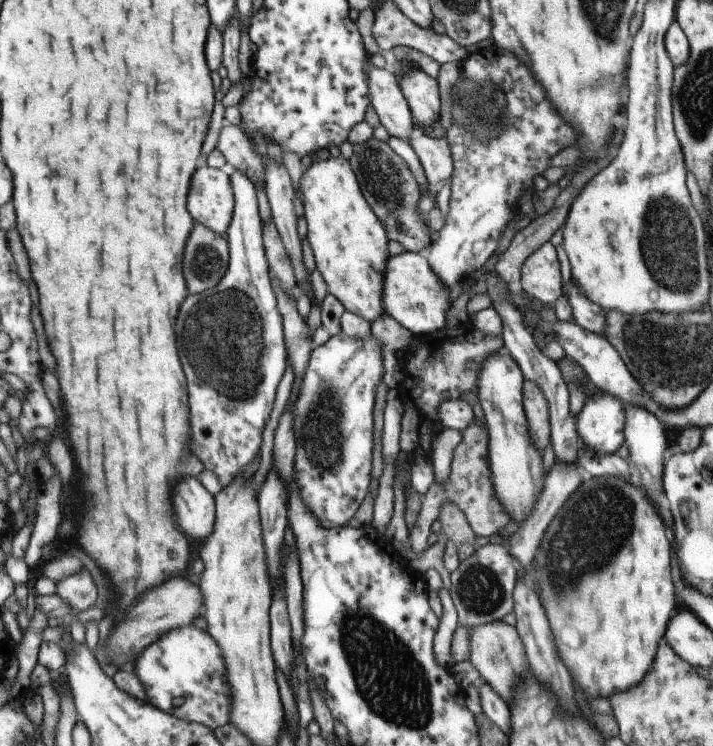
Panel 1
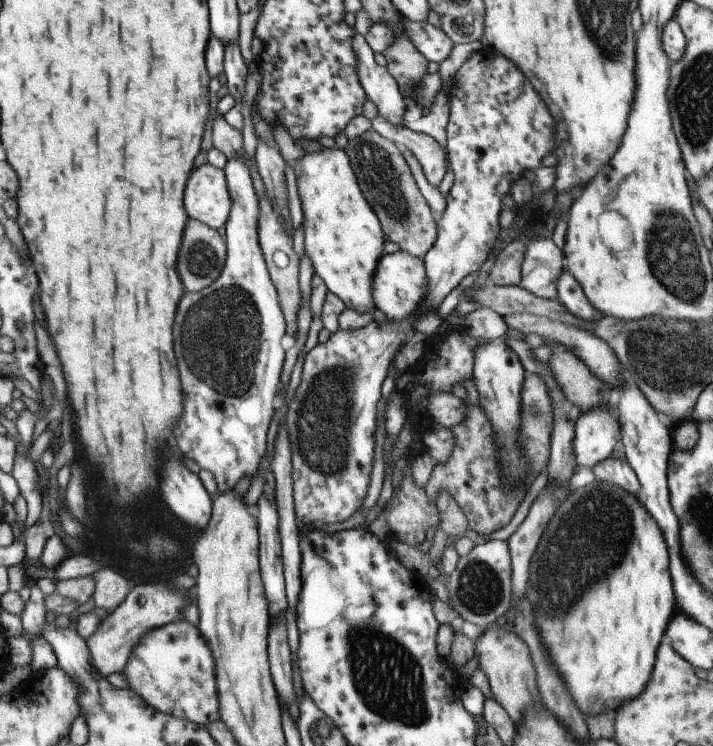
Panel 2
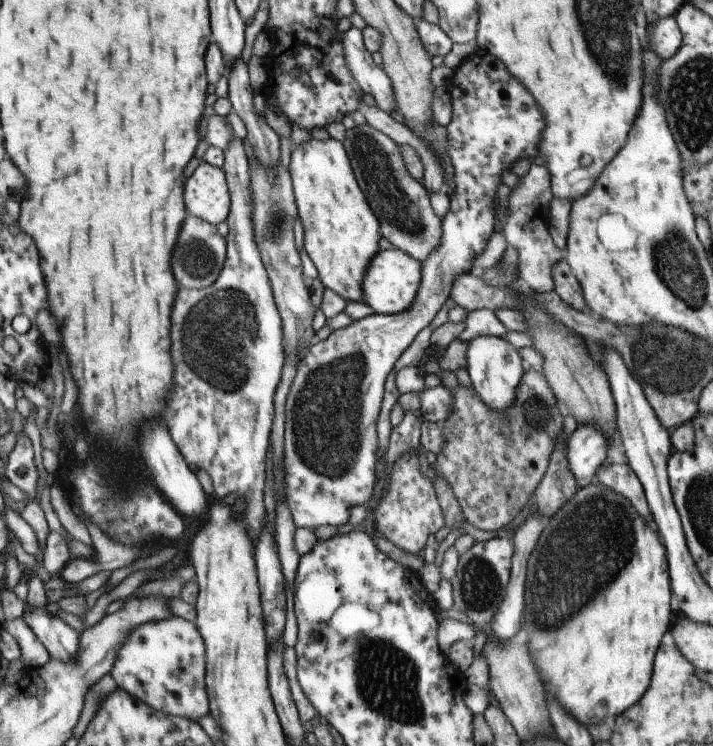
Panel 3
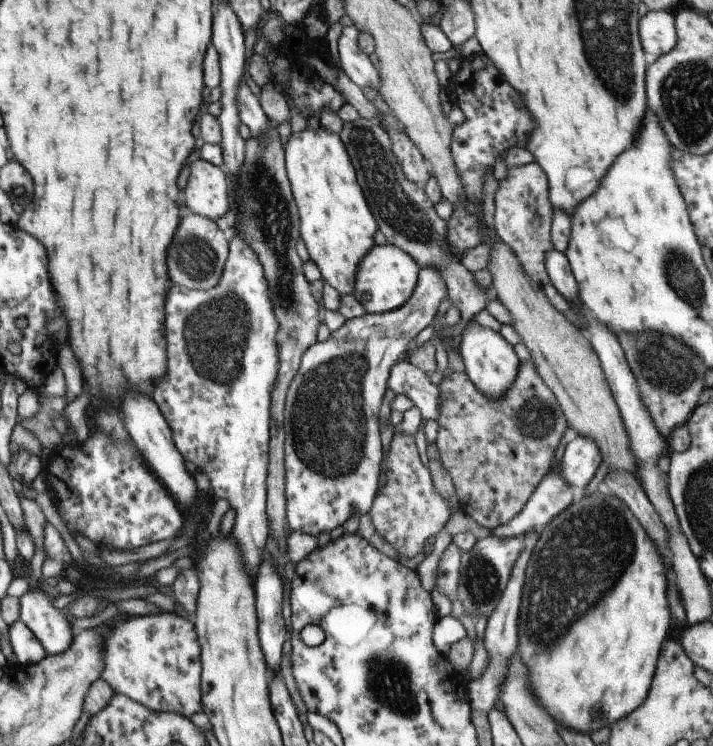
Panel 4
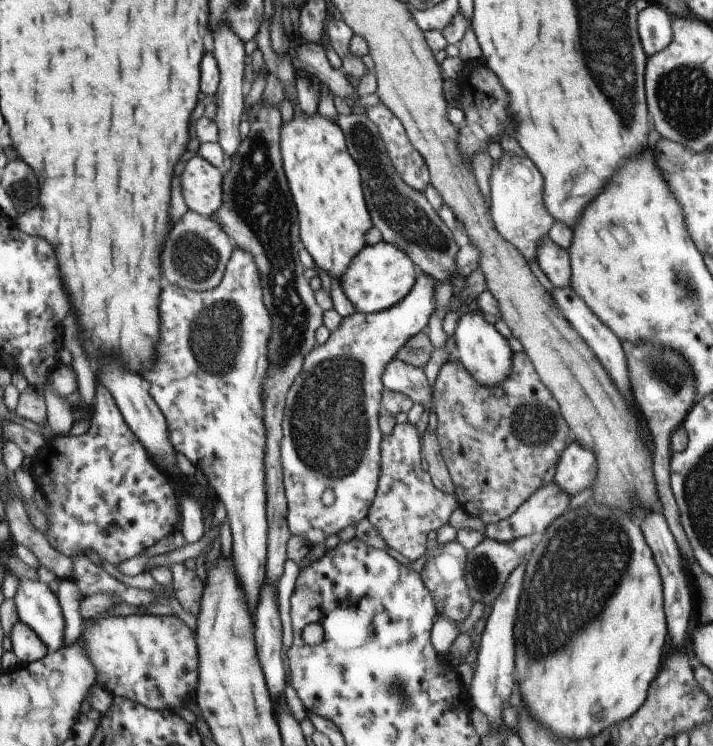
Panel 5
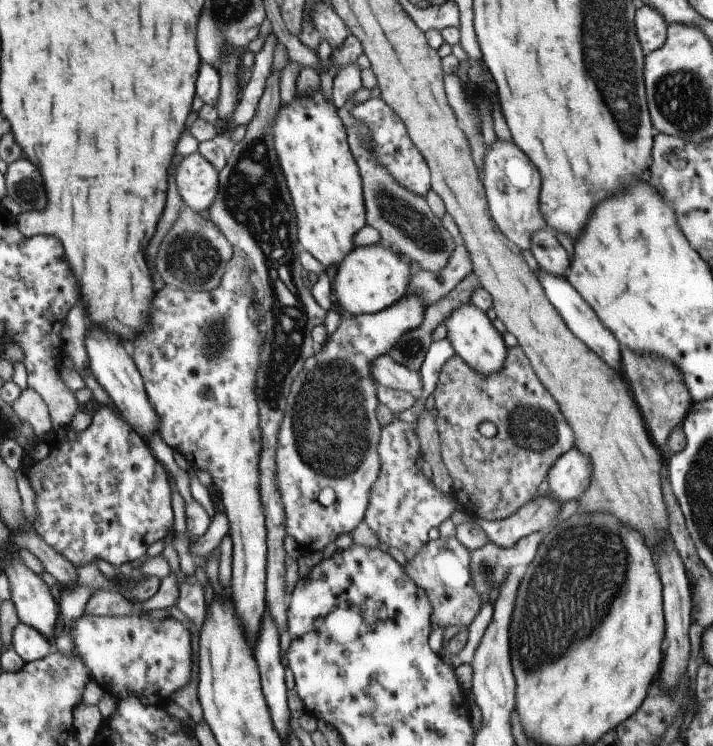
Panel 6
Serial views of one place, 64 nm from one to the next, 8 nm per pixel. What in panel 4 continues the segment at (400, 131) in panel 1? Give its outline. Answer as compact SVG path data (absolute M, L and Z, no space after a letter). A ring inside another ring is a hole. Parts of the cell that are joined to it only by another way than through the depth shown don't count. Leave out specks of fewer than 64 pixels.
M343 26L338 38L341 68L348 78L361 89L368 86L368 88L378 91L380 88L378 69L374 67L374 64L371 64L367 54L360 52L360 46L358 46L360 33L356 27Z

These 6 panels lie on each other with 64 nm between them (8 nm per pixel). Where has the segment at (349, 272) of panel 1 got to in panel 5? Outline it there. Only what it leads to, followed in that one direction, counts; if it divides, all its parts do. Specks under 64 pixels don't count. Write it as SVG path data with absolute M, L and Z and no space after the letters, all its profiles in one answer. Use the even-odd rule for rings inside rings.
M318 110L313 116L301 112L288 123L281 123L280 154L297 207L300 241L314 262L339 280L350 260L367 246L364 236L373 227L358 164L348 152L346 136L336 120L321 116Z

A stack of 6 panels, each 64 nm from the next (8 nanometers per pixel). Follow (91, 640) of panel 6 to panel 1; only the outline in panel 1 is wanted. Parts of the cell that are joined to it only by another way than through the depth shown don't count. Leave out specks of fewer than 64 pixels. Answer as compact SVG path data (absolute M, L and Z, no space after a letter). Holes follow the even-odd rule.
M194 626L168 632L142 652L134 672L144 684L152 706L188 722L200 722L208 728L228 724L232 700L231 690L226 684L227 670L222 662L222 652L208 632Z

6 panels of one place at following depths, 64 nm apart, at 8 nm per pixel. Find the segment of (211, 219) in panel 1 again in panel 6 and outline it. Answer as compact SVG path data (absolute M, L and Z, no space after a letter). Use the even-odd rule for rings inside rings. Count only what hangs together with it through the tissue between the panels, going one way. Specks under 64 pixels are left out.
M198 151L184 156L176 168L178 193L194 212L206 215L218 195L219 176L216 168Z

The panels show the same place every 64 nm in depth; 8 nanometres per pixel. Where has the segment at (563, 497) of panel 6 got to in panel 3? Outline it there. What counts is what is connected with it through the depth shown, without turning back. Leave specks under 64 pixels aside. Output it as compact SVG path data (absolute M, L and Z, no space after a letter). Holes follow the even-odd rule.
M590 423L579 424L567 440L567 459L571 474L582 487L589 485L597 467L606 460L609 448L607 436Z

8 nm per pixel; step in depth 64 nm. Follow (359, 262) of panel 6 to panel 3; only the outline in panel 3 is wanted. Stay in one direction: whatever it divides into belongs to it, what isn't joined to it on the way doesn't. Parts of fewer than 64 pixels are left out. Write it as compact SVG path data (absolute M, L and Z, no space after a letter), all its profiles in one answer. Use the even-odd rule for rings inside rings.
M392 247L378 252L371 260L363 278L364 302L380 315L395 315L407 311L421 285L421 262L407 252Z

